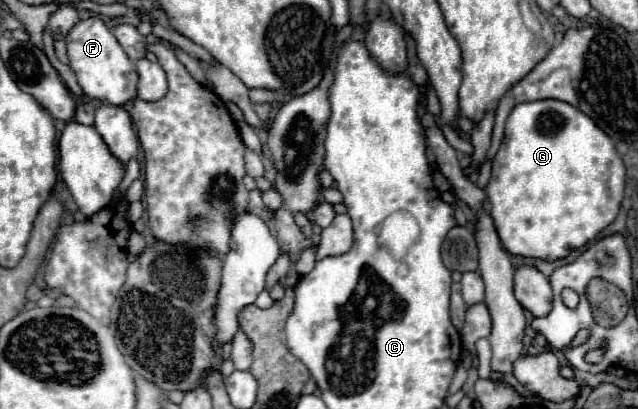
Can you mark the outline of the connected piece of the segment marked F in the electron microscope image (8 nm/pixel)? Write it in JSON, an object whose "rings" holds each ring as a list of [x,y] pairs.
{"rings":[[[98,17],[78,21],[74,29],[66,35],[66,45],[70,67],[76,73],[78,85],[82,87],[88,99],[104,101],[110,105],[124,105],[136,97],[136,65],[128,59],[128,55],[124,53],[112,31],[104,25],[104,21],[100,21]]]}

